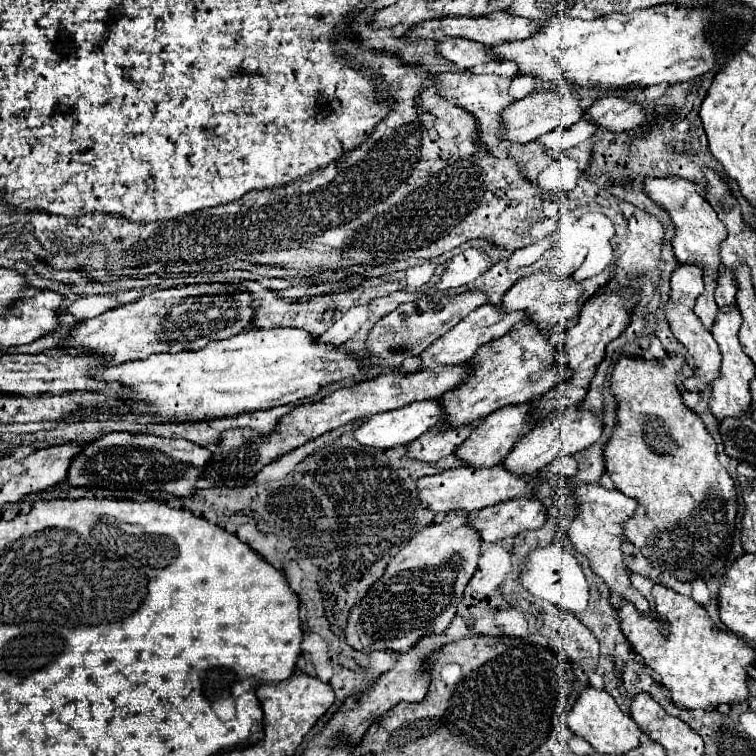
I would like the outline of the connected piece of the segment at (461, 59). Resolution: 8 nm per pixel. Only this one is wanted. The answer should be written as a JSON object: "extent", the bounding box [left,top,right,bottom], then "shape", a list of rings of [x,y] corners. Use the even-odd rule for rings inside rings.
{"extent":[436,39,492,69],"shape":[[[444,39],[436,45],[436,53],[450,61],[452,65],[458,65],[462,69],[472,69],[476,65],[482,65],[486,61],[490,61],[492,57],[486,55],[486,47],[476,43],[476,41],[468,41],[468,39]]]}

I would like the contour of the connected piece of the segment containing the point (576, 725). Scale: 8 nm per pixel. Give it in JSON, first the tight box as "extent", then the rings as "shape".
{"extent":[566,687,642,755],"shape":[[[588,687],[580,693],[578,701],[574,703],[574,707],[568,711],[568,719],[566,719],[570,731],[582,739],[586,739],[594,751],[598,753],[614,753],[614,755],[622,755],[634,747],[638,747],[640,743],[640,735],[642,731],[638,729],[638,725],[632,721],[630,715],[626,715],[614,701],[612,695],[608,695],[606,691],[598,691],[594,687]]]}

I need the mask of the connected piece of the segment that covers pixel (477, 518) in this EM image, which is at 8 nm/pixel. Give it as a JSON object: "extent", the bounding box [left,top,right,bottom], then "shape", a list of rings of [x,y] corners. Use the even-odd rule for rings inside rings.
{"extent":[470,497,546,543],"shape":[[[522,497],[486,507],[478,511],[470,523],[484,543],[494,543],[502,537],[516,537],[526,529],[538,529],[546,523],[546,519],[546,507],[540,501]]]}

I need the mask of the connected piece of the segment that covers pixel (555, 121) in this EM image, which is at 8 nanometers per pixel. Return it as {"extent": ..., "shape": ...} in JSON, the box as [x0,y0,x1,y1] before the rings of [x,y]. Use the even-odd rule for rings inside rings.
{"extent":[500,87,584,143],"shape":[[[568,87],[532,93],[524,99],[514,101],[500,113],[500,125],[502,125],[500,139],[510,141],[510,143],[530,143],[548,131],[570,127],[578,123],[582,117],[584,117],[584,109],[580,107],[580,101],[574,97],[574,91]]]}

